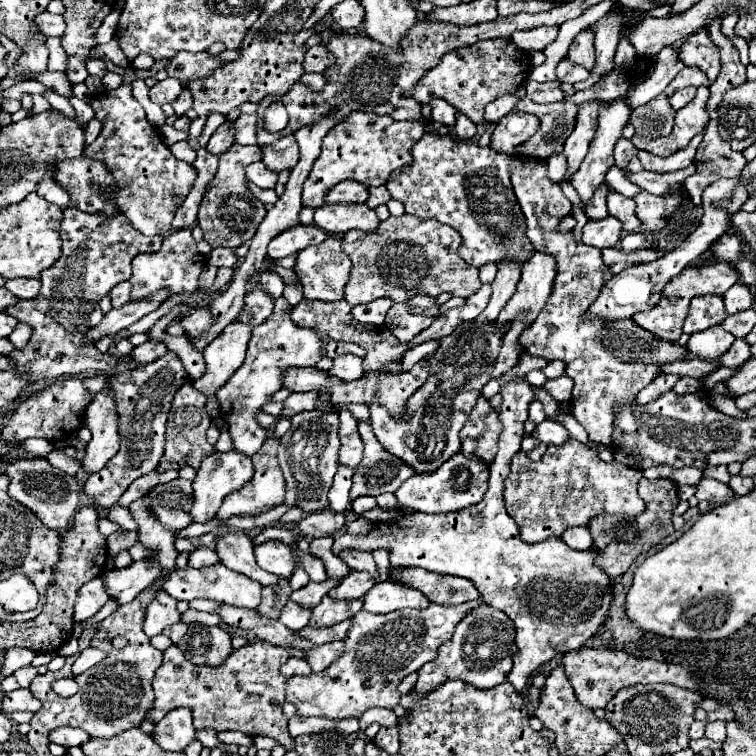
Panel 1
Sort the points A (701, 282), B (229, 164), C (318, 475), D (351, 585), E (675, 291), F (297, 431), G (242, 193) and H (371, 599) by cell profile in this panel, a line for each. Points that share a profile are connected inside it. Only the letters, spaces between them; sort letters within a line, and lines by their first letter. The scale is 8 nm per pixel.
A E
B G
C F
D
H

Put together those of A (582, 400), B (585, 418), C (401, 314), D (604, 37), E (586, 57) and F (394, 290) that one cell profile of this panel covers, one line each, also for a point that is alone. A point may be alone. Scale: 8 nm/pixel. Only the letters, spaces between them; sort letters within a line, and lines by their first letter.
A B
C
D
E
F

